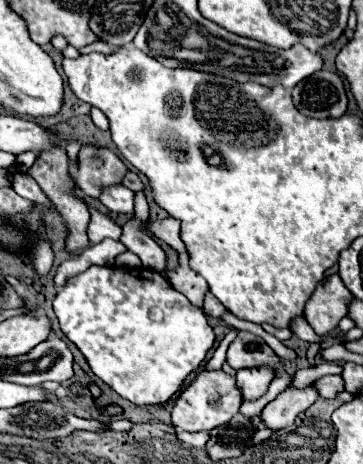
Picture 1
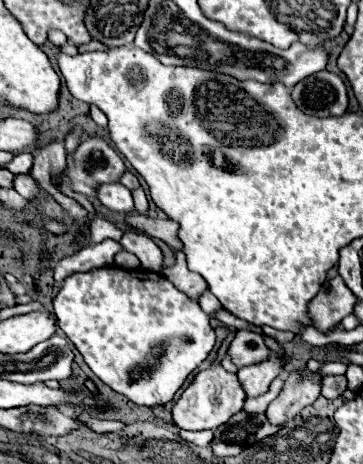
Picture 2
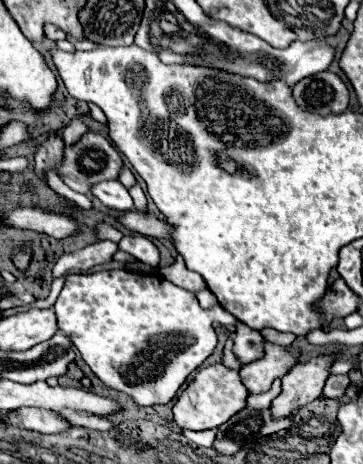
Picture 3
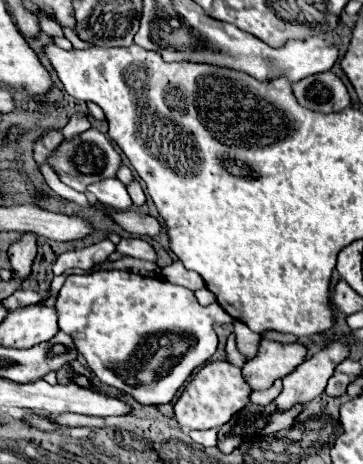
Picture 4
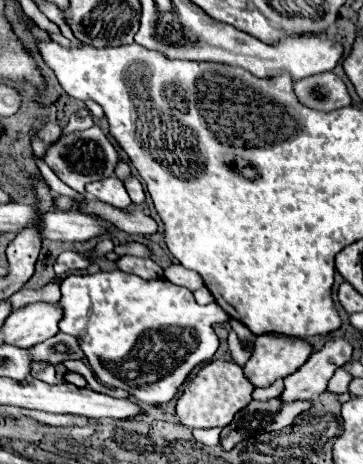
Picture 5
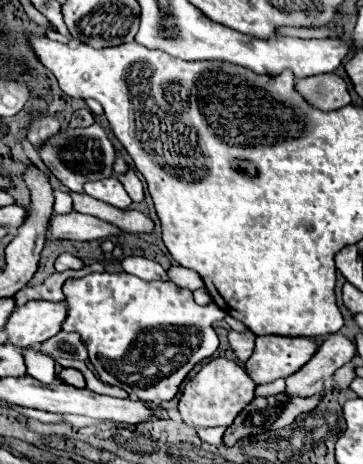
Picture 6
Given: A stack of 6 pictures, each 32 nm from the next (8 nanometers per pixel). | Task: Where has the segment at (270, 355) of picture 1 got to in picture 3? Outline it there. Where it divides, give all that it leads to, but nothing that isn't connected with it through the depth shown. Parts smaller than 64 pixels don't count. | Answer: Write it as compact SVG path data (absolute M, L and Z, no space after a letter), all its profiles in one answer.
M236 324L234 330L234 352L240 358L242 364L248 364L252 360L258 360L264 350L262 350L262 336L256 330L250 330L246 324Z

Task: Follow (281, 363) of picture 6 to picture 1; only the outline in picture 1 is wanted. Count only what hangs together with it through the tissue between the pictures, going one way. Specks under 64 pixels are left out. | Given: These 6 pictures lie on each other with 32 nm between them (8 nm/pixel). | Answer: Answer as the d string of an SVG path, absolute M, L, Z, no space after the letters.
M258 366L258 368L242 368L236 372L236 380L242 388L244 400L256 400L266 394L268 384L274 380L272 366Z

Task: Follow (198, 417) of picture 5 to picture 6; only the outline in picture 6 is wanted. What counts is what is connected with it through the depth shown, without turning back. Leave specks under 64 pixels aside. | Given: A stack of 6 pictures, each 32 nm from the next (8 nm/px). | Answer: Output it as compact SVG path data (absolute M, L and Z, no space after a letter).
M224 356L210 358L200 372L186 382L184 392L180 396L180 416L188 426L230 426L234 418L254 400L256 382L246 374L244 368L236 360L228 360Z

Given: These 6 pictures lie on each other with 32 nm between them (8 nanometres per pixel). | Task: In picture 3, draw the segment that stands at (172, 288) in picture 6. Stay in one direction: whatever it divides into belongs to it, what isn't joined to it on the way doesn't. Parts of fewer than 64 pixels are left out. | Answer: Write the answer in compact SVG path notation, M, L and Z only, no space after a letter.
M102 270L94 274L69 274L60 296L54 304L58 316L58 328L74 342L90 370L110 388L128 394L136 404L156 406L168 404L178 388L186 382L192 370L216 348L214 322L224 326L236 326L238 320L218 304L204 310L196 296L184 288L174 286L162 276L140 274L130 270Z

